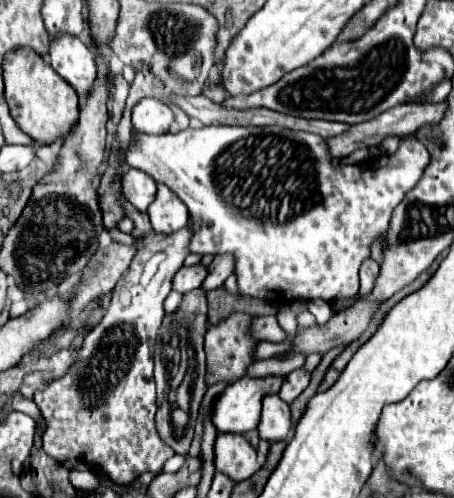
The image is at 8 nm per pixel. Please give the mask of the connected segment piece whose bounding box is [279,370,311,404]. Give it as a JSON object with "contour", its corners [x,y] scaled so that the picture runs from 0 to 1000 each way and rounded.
{"contour":[[[650,743],[650,747],[632,751],[632,763],[628,763],[628,771],[623,771],[619,787],[615,787],[615,799],[628,803],[632,811],[641,811],[641,807],[676,779],[681,759],[685,759],[685,755],[681,755],[681,747],[672,747],[672,743]]]}

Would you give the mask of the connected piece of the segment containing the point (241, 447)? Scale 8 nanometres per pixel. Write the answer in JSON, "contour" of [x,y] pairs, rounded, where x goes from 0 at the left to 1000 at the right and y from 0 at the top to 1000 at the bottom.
{"contour":[[[491,867],[474,888],[474,940],[504,952],[509,964],[531,968],[562,952],[575,936],[566,928],[566,908],[535,871]]]}

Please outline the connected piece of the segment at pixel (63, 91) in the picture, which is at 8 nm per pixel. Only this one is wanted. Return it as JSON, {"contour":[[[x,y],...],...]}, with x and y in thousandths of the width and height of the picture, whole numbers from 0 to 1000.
{"contour":[[[37,100],[24,104],[11,124],[11,201],[24,221],[24,237],[37,253],[64,269],[77,285],[121,289],[126,281],[143,277],[174,241],[174,213],[170,189],[95,124],[95,116],[77,112],[68,100]]]}

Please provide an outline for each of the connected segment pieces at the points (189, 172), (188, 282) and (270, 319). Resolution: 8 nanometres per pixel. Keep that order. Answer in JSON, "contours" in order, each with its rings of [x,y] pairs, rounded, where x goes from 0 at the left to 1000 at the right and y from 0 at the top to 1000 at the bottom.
{"contours":[[[[447,253],[438,261],[412,257],[394,269],[355,269],[355,273],[306,273],[293,265],[289,273],[289,289],[284,301],[275,309],[275,321],[289,337],[306,337],[315,345],[324,345],[328,353],[337,353],[346,365],[377,373],[377,386],[390,390],[390,398],[412,414],[416,434],[421,434],[421,486],[416,486],[416,506],[421,510],[465,510],[465,514],[491,514],[491,510],[509,510],[518,514],[518,554],[522,554],[522,570],[535,594],[557,594],[557,598],[579,598],[579,602],[597,602],[606,610],[628,610],[641,602],[685,602],[685,598],[711,598],[720,606],[733,606],[738,598],[773,598],[791,586],[791,534],[804,518],[813,518],[813,490],[839,470],[852,470],[852,454],[861,442],[861,426],[866,418],[888,402],[888,394],[896,390],[896,382],[905,382],[941,325],[945,325],[945,309],[941,297],[927,293],[923,281],[914,277],[888,277],[879,289],[879,301],[861,313],[844,309],[830,317],[813,317],[795,329],[733,329],[720,285],[698,273],[698,269],[681,269],[681,265],[654,265],[641,257],[623,257],[623,253]]],[[[421,534],[421,538],[399,538],[385,554],[381,554],[381,582],[394,590],[412,590],[430,578],[438,578],[447,570],[447,558],[456,554],[456,538],[447,534]]],[[[570,635],[557,643],[548,671],[564,685],[619,687],[632,681],[632,671],[612,651],[608,635]]]]}

